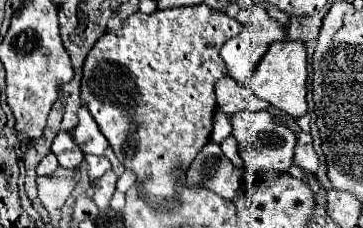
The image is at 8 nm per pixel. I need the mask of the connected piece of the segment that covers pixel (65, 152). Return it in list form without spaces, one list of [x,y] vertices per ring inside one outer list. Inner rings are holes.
[[[61,131],[55,137],[51,151],[57,155],[59,165],[67,169],[77,169],[85,159],[85,153],[79,149],[79,145],[75,145],[75,139],[71,137],[69,131]]]

